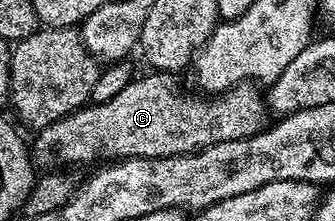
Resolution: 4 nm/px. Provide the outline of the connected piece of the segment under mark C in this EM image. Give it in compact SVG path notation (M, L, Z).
M149 72L146 78L134 77L132 82L119 92L119 96L111 96L106 102L93 102L77 109L65 118L52 122L39 130L34 142L31 142L31 157L38 167L73 168L84 162L93 162L96 158L105 160L124 160L126 158L173 158L176 154L196 154L220 142L230 142L240 138L250 138L252 134L260 134L266 129L267 98L261 94L252 81L240 82L230 90L221 94L202 96L200 93L188 94L181 90L174 75L169 72Z

